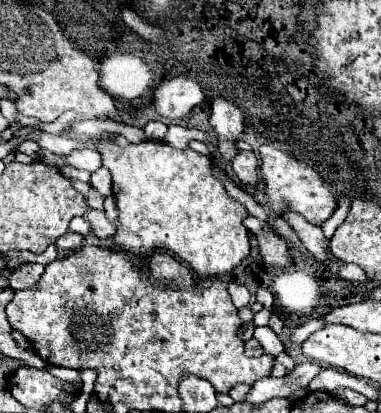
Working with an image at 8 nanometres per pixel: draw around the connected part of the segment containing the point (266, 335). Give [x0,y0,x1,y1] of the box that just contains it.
[253,327,283,357]

